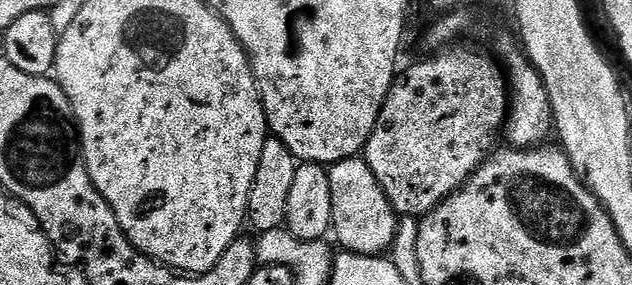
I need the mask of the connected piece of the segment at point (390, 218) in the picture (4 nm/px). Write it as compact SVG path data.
M362 158L341 160L329 165L328 171L332 186L332 236L342 243L345 251L383 255L398 232L400 217L388 202L380 182L376 182L376 174L372 174Z

